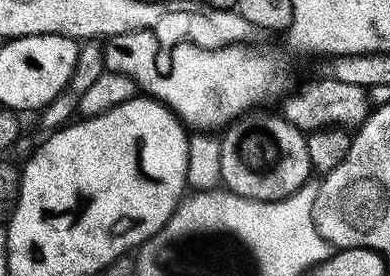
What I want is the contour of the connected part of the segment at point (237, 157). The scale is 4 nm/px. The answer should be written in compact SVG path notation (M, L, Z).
M248 112L242 118L235 119L222 131L219 144L221 148L221 176L219 181L231 193L248 198L251 202L276 202L296 194L301 187L308 185L310 178L307 177L312 177L307 134L298 130L293 124L289 124L289 120L285 120L282 113L259 113Z

